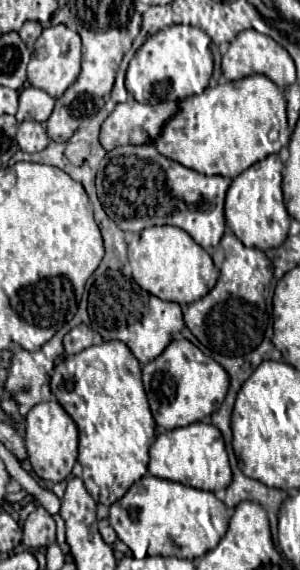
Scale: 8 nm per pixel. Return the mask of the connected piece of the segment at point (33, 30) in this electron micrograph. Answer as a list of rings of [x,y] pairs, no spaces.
[[[34,21],[24,23],[24,27],[18,31],[20,39],[26,43],[28,49],[32,49],[32,45],[34,45],[34,41],[38,39],[40,33],[42,33],[42,25],[40,25],[40,23],[34,23]]]

